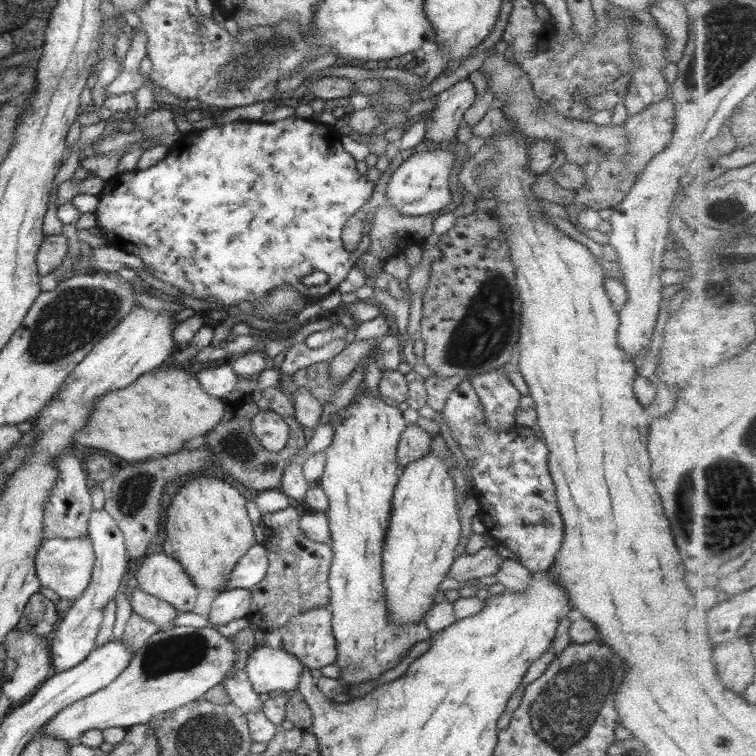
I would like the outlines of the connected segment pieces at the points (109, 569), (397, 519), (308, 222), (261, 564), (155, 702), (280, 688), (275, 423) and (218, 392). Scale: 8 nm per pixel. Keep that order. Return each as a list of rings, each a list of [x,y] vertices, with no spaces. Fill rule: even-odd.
[[[92,510],[88,520],[88,538],[92,540],[92,548],[96,554],[96,563],[88,588],[78,600],[72,603],[60,622],[56,636],[50,639],[51,663],[56,672],[74,668],[92,653],[96,646],[96,636],[105,615],[106,605],[114,600],[118,590],[124,589],[128,574],[133,571],[134,564],[128,559],[124,534],[118,529],[116,522],[102,510]]]
[[[424,455],[423,458],[409,462],[408,466],[403,468],[402,476],[400,476],[397,482],[395,492],[393,493],[393,500],[390,508],[390,525],[388,525],[388,531],[386,531],[386,539],[382,548],[382,582],[386,591],[387,598],[387,612],[391,614],[391,621],[396,625],[405,625],[406,623],[419,623],[424,622],[423,618],[426,612],[431,607],[432,603],[438,602],[439,598],[439,585],[445,580],[448,570],[451,570],[454,559],[457,557],[456,546],[460,544],[460,538],[462,536],[462,524],[459,520],[459,508],[456,504],[457,489],[454,486],[454,478],[450,476],[450,467],[452,462],[456,461],[454,455],[447,458],[438,458],[435,455]]]
[[[288,114],[285,119],[273,123],[266,119],[260,122],[242,120],[216,124],[215,127],[208,129],[183,133],[177,144],[170,147],[164,160],[158,162],[156,166],[152,166],[148,170],[134,170],[126,174],[117,173],[114,178],[106,181],[99,195],[99,203],[94,213],[97,218],[97,227],[108,246],[124,247],[128,253],[143,260],[145,268],[149,270],[152,276],[157,277],[162,282],[168,282],[168,284],[176,286],[186,296],[208,302],[218,302],[224,307],[238,307],[240,302],[250,302],[250,304],[258,305],[259,300],[265,298],[275,288],[289,284],[301,296],[312,298],[312,302],[317,302],[337,290],[338,284],[346,280],[348,272],[363,255],[363,252],[359,250],[357,252],[346,250],[340,234],[342,234],[346,222],[350,220],[350,216],[354,216],[356,210],[362,208],[362,205],[369,201],[374,187],[374,182],[368,181],[364,175],[362,176],[358,172],[357,162],[350,153],[343,149],[341,135],[336,132],[335,128],[326,123],[309,121]],[[315,270],[328,275],[327,283],[306,287],[300,282],[300,278],[312,274]]]
[[[256,544],[252,546],[248,553],[244,555],[238,565],[234,567],[234,571],[230,572],[230,579],[226,583],[226,587],[220,592],[225,591],[226,589],[250,589],[252,586],[258,585],[258,582],[261,582],[264,577],[266,577],[267,572],[269,571],[269,557],[267,557],[267,552],[264,547]]]
[[[174,625],[169,629],[156,632],[130,659],[126,670],[123,670],[114,682],[55,714],[54,718],[51,718],[38,733],[42,733],[43,737],[54,737],[73,743],[78,742],[80,735],[87,730],[148,725],[154,717],[163,716],[165,712],[202,699],[206,692],[222,683],[227,674],[233,670],[234,662],[236,662],[236,646],[232,644],[230,638],[222,636],[217,629]]]
[[[263,646],[250,652],[245,673],[256,693],[278,695],[297,689],[304,669],[294,654]]]
[[[260,411],[251,418],[251,429],[260,446],[268,452],[280,452],[289,439],[287,422],[274,411]]]
[[[223,362],[218,367],[202,369],[197,373],[200,386],[217,399],[226,398],[235,389],[239,376],[231,365]]]

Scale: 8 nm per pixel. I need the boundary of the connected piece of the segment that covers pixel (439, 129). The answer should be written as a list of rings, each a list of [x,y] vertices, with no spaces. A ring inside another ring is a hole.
[[[464,79],[439,94],[436,107],[425,122],[425,140],[428,144],[437,146],[456,136],[464,112],[475,102],[476,89],[469,79]]]

